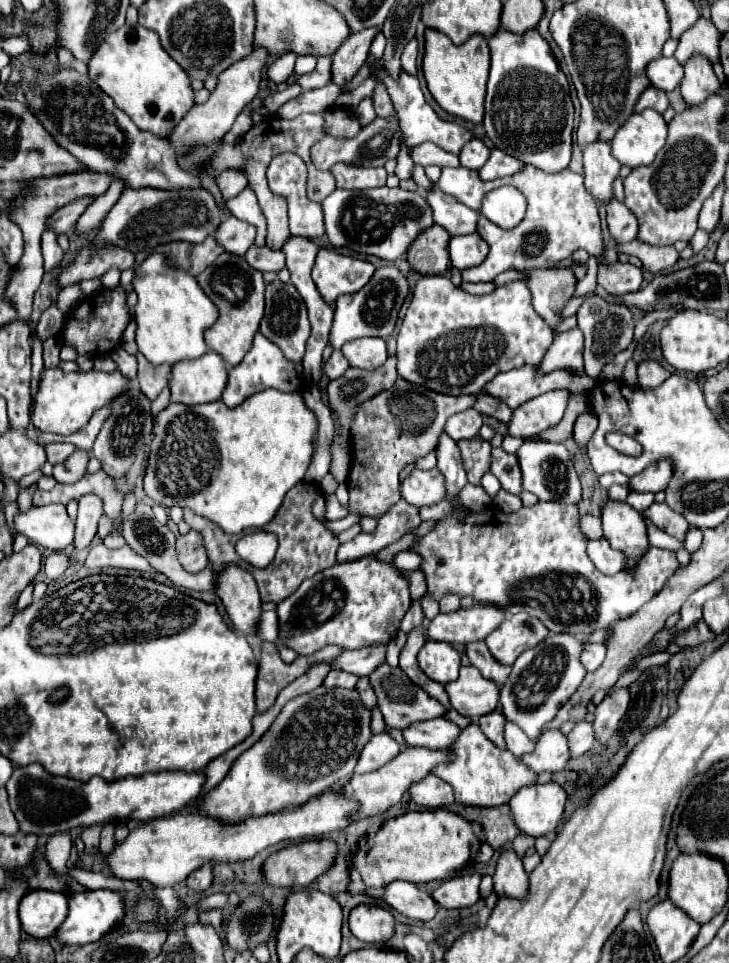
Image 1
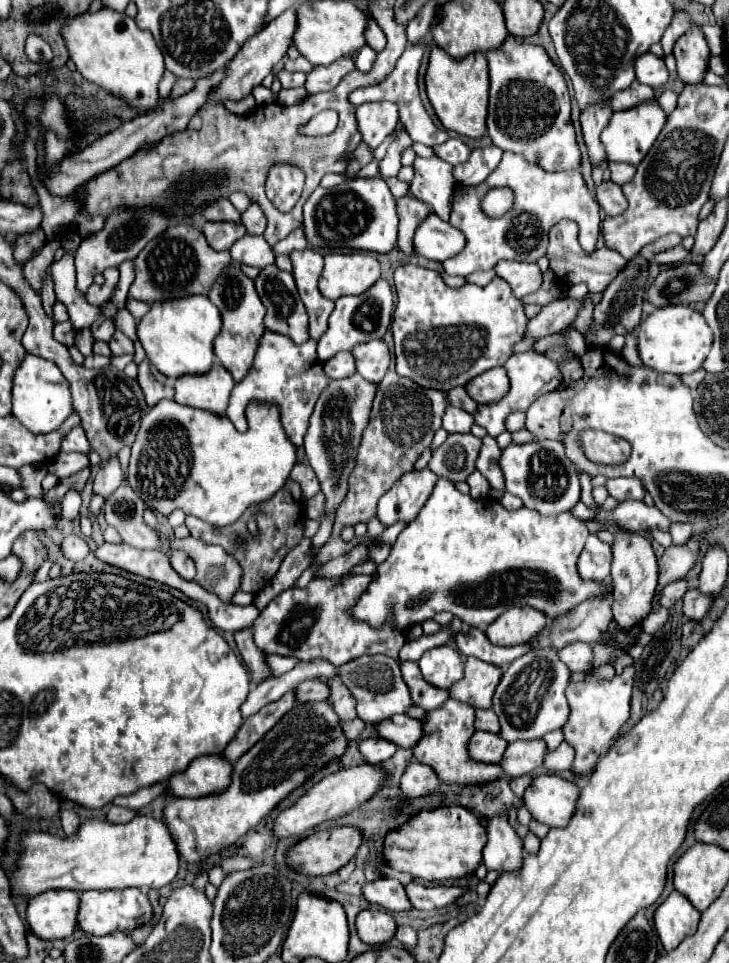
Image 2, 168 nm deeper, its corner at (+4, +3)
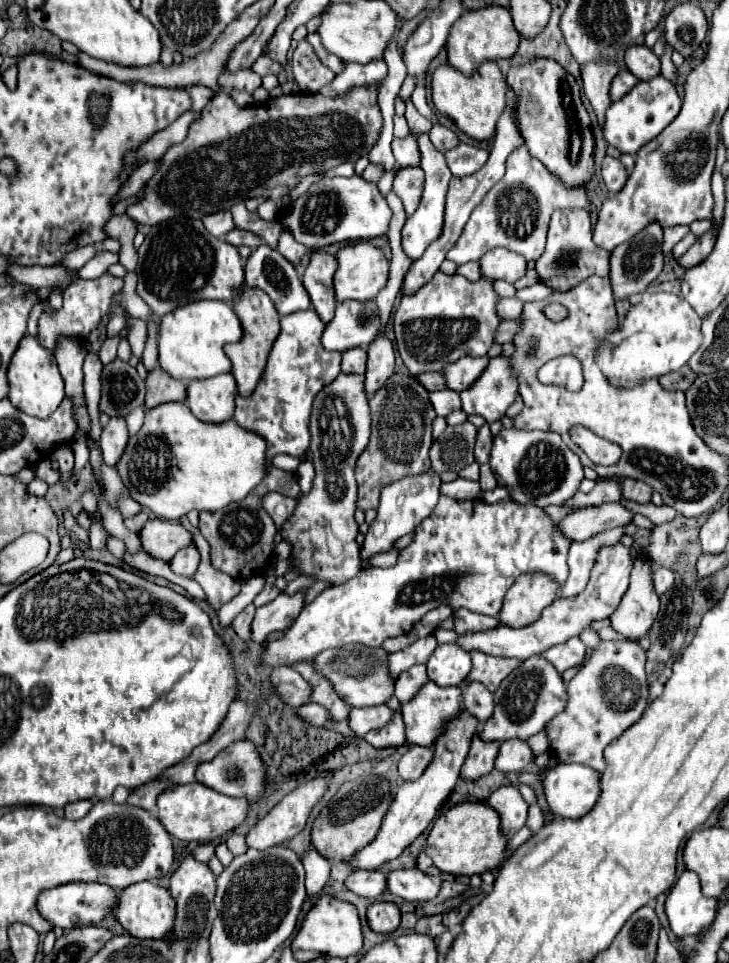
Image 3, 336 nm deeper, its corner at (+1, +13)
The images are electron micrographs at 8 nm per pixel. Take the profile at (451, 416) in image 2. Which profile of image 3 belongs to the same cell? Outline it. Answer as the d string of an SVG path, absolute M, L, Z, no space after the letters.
M442 389L442 391L430 393L430 403L432 403L434 411L438 415L442 415L442 417L446 417L448 413L452 413L456 409L462 409L460 395L458 393L452 393L450 389Z

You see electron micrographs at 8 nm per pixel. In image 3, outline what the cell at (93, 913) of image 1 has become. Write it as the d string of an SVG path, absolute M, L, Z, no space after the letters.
M142 881L136 885L130 885L120 891L120 901L114 913L116 921L132 935L138 939L164 939L172 929L174 929L174 917L176 917L176 901L168 893L168 889Z

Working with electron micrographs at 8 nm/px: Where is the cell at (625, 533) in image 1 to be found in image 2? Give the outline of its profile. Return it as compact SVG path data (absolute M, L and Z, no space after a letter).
M631 531L615 533L611 549L613 549L613 567L611 567L613 617L619 623L619 627L627 631L627 627L633 627L633 623L643 621L651 611L651 601L657 585L657 557L647 537Z

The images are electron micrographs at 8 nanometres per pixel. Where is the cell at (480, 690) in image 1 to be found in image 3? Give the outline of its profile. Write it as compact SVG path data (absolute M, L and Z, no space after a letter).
M472 651L472 671L466 681L480 681L488 691L496 691L516 667L520 667L520 659L504 659L492 657L480 651Z

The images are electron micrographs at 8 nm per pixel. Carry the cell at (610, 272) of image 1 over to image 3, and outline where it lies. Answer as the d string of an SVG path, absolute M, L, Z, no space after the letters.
M564 209L552 215L546 251L542 253L542 257L536 259L536 273L542 285L556 291L568 291L592 275L608 277L610 251L596 249L592 241L592 223L586 209Z

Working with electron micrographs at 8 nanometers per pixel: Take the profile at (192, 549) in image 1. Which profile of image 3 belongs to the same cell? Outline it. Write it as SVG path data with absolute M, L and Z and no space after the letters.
M188 545L184 549L180 549L172 559L170 559L170 569L176 575L184 575L184 577L192 577L198 569L200 563L200 553L194 545Z

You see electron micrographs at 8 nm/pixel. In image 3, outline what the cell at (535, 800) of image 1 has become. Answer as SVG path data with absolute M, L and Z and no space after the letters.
M556 765L544 779L544 795L558 817L584 817L600 799L600 773L588 765Z

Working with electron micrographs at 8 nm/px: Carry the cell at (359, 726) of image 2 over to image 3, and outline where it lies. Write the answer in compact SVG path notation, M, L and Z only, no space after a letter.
M308 703L308 705L300 707L300 715L304 717L306 723L310 723L310 727L322 727L328 721L328 715L316 703Z

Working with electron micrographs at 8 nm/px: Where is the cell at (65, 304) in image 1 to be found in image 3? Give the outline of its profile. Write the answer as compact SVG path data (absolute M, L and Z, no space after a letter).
M102 251L98 253L94 259L90 259L78 273L80 273L80 279L96 279L100 275L104 275L108 271L110 265L118 263L118 255L116 253L110 253L110 251Z

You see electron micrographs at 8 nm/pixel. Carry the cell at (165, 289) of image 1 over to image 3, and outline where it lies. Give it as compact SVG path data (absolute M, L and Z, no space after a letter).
M196 301L192 305L184 305L164 315L160 319L158 335L160 335L158 337L160 367L172 379L188 383L232 371L232 363L224 353L224 345L242 339L242 325L232 305L224 301Z

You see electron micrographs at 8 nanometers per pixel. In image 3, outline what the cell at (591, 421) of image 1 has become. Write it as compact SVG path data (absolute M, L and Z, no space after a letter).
M608 503L608 505L598 505L592 509L578 509L570 515L566 515L558 523L558 529L570 541L578 543L578 541L586 541L588 537L594 537L606 529L628 525L630 521L632 521L632 513L626 507L622 507L620 503Z

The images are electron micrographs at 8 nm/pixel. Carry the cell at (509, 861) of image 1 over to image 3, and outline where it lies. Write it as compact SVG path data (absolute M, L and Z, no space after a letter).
M506 785L506 787L496 789L490 795L488 805L500 813L502 829L506 835L516 833L516 829L520 829L526 823L528 803L522 799L518 787L514 787L514 785Z

